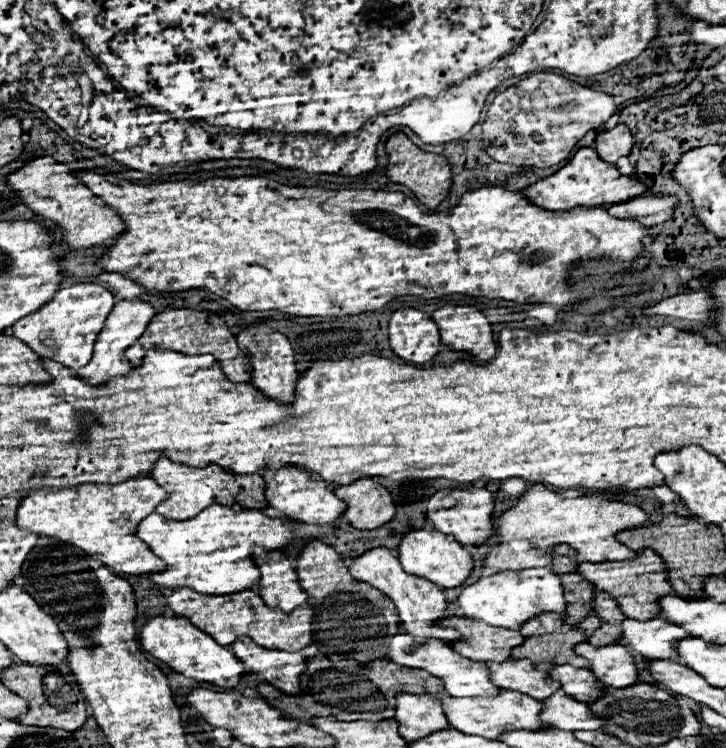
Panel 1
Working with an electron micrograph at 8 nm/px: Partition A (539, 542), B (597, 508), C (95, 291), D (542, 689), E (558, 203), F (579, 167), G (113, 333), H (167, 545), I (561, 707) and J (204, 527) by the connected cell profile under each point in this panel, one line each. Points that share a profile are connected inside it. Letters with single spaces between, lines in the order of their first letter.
A B
C
D
E F
G
H J
I

